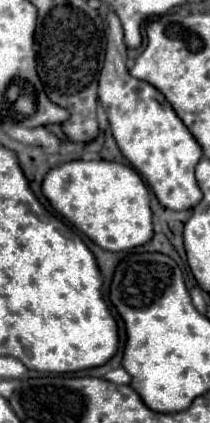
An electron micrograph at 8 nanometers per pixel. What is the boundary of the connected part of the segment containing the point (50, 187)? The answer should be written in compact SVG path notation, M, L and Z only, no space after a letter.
M73 160L53 168L43 180L43 194L51 206L75 224L97 246L111 252L123 252L151 242L153 220L149 208L149 190L141 176L117 162Z

